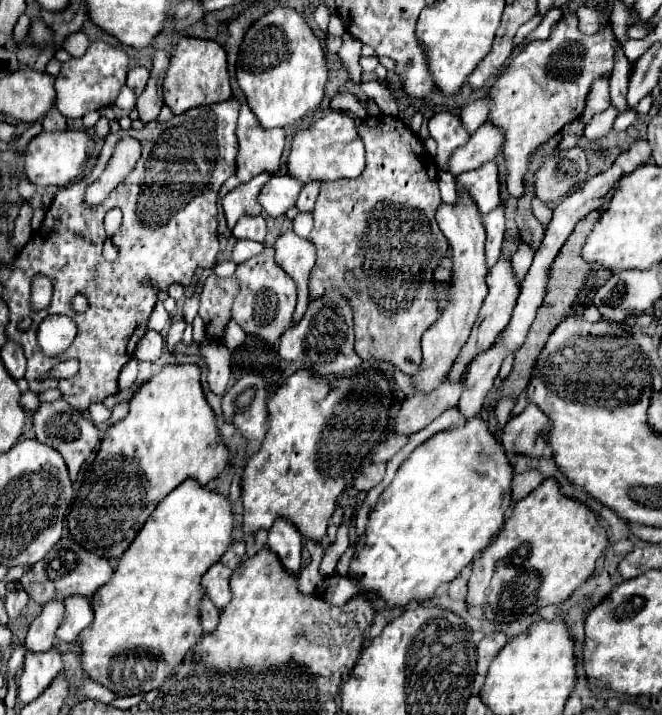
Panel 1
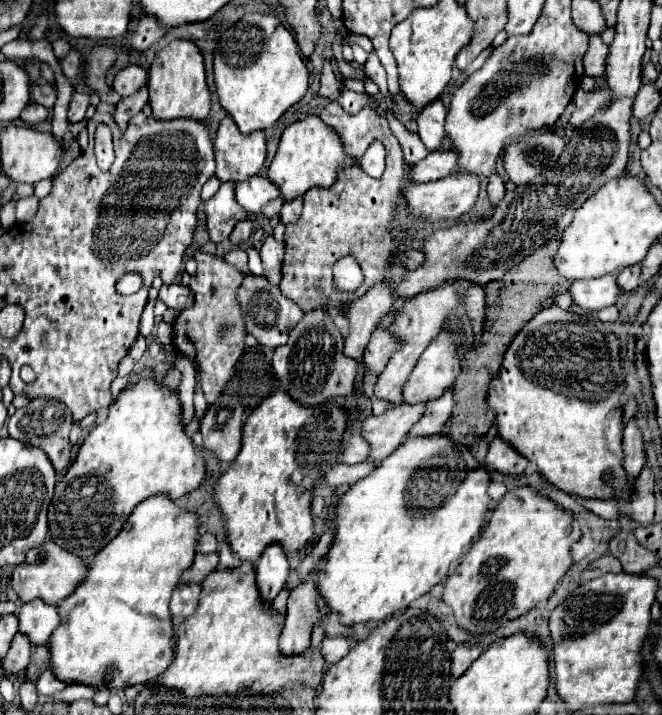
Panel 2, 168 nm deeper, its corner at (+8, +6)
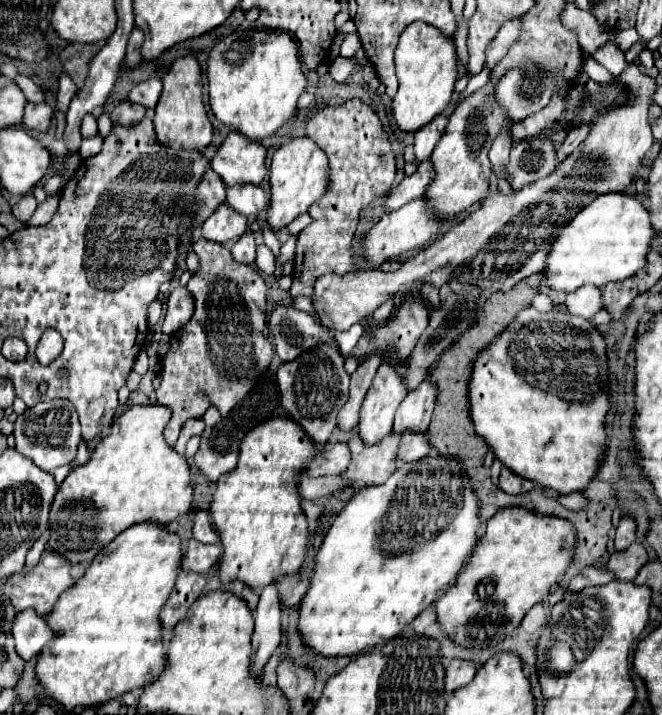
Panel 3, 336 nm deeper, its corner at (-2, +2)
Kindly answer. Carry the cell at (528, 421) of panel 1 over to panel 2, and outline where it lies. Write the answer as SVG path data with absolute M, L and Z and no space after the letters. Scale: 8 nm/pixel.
M499 436L493 438L485 464L489 470L499 470L503 474L521 474L527 468L525 456L521 456L513 448L509 448L509 444L505 444Z

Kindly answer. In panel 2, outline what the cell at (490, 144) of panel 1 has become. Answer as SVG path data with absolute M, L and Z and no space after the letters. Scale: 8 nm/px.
M433 150L427 158L417 162L413 166L413 172L409 172L409 178L415 182L433 182L439 178L445 178L453 172L457 172L457 154L449 150Z

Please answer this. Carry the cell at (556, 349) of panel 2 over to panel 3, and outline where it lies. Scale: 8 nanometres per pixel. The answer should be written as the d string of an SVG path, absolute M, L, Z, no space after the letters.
M525 308L521 310L515 320L499 334L483 352L475 356L475 364L471 370L471 380L467 384L469 388L469 408L471 408L471 422L475 428L475 434L481 436L495 458L503 462L511 472L525 476L527 480L533 480L545 488L553 488L559 494L569 494L569 492L581 492L595 476L597 472L597 462L599 456L605 452L605 416L609 410L609 386L607 386L607 356L605 356L605 340L599 334L599 330L589 322L579 316L571 316L565 310L553 310L553 312L537 312L535 308Z

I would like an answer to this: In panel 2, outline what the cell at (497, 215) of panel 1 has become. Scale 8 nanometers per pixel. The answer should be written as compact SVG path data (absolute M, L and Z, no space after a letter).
M491 176L491 178L489 178L487 194L489 194L491 206L493 206L493 204L497 204L497 202L499 202L499 200L505 196L505 186L503 186L503 180L501 180L501 176Z

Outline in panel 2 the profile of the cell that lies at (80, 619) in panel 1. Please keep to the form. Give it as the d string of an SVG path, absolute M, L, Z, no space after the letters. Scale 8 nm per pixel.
M31 600L19 610L19 632L27 634L31 644L47 644L53 628L61 624L57 606L43 604L43 600Z

